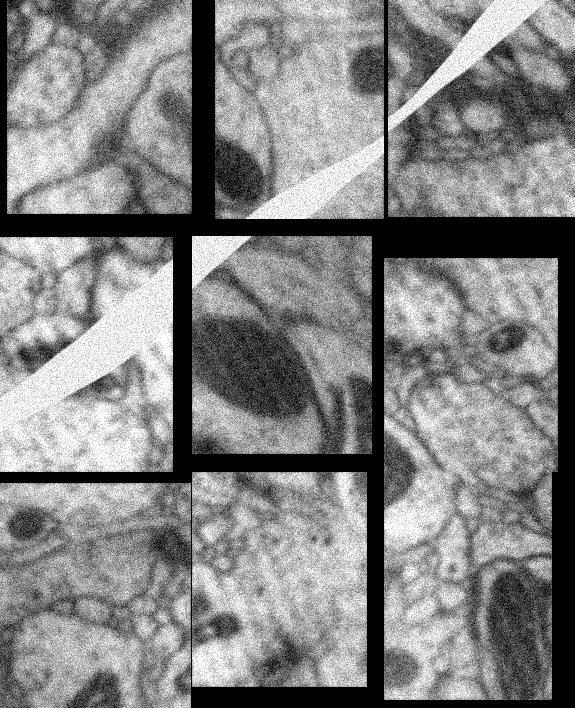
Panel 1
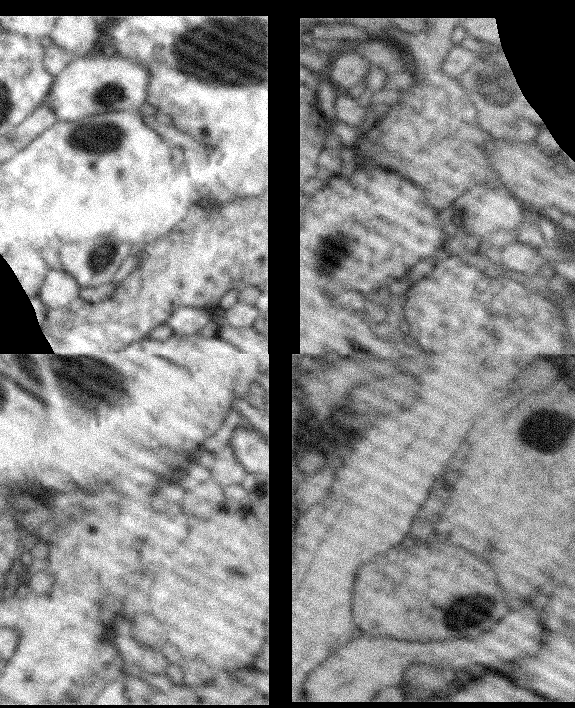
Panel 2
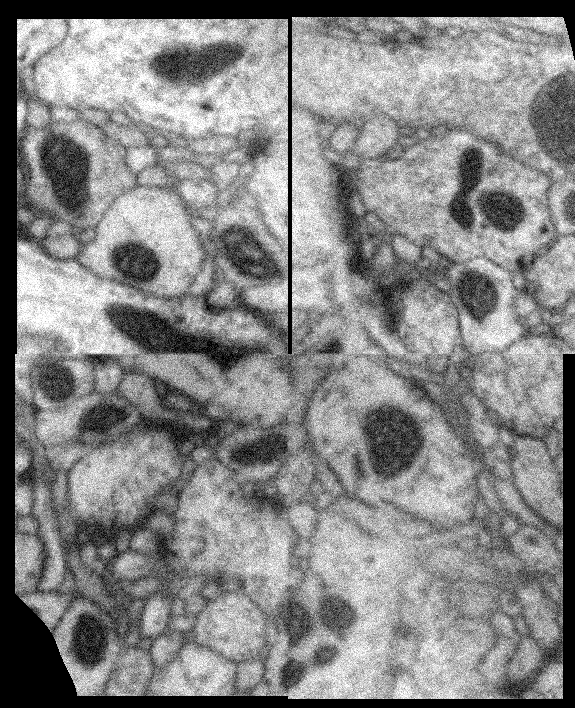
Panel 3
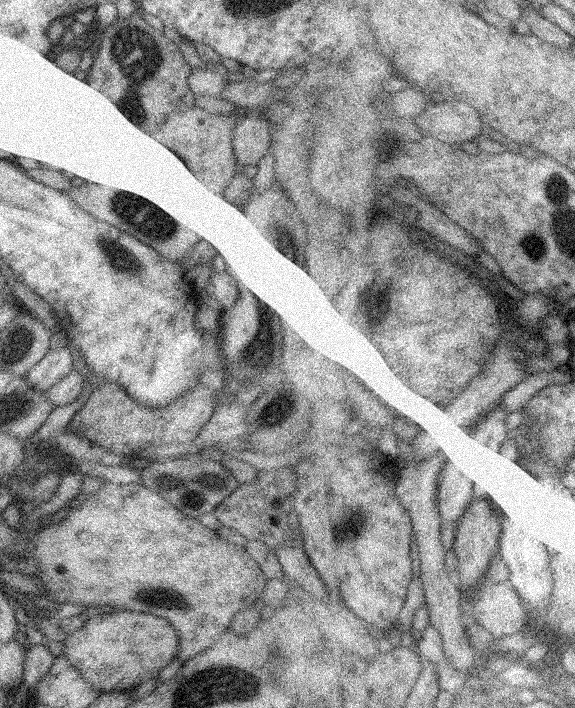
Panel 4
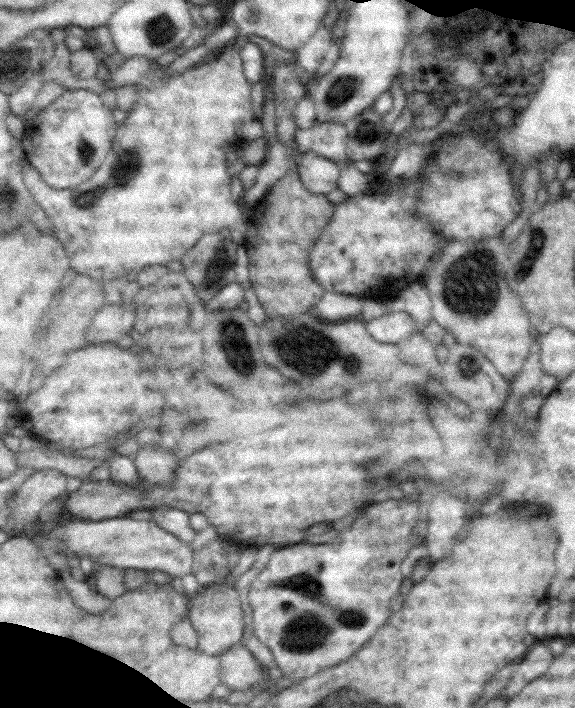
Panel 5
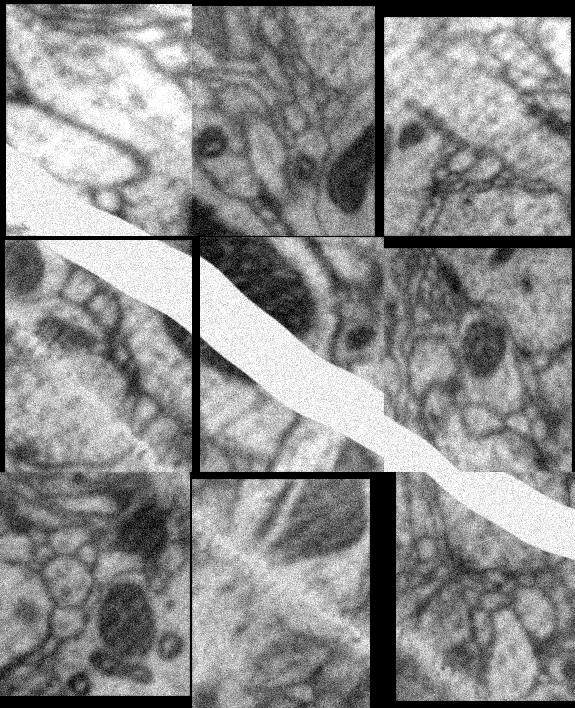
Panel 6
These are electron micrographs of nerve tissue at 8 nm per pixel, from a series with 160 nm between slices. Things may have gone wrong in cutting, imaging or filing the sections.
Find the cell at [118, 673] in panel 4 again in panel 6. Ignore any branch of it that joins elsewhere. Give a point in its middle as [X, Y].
[68, 581]

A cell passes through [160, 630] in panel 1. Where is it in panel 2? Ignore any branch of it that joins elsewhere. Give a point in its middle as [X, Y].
[2, 644]

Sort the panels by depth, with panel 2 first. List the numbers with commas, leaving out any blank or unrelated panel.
2, 1, 6, 3, 4, 5

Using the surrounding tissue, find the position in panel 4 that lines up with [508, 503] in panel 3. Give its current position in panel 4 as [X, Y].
[437, 604]

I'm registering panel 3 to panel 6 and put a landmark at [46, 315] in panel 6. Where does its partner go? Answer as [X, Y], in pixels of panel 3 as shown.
[90, 403]

